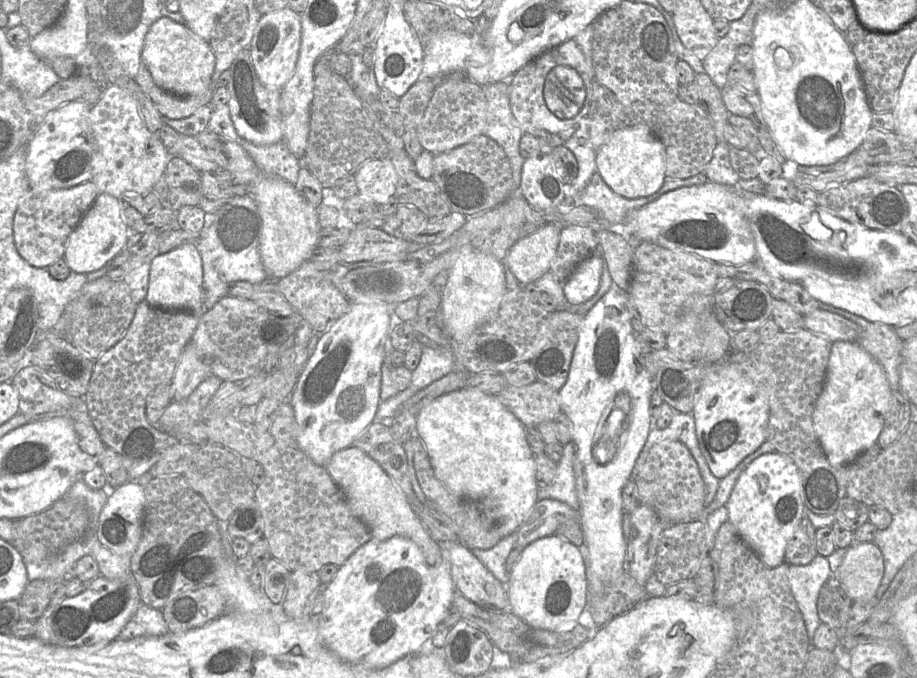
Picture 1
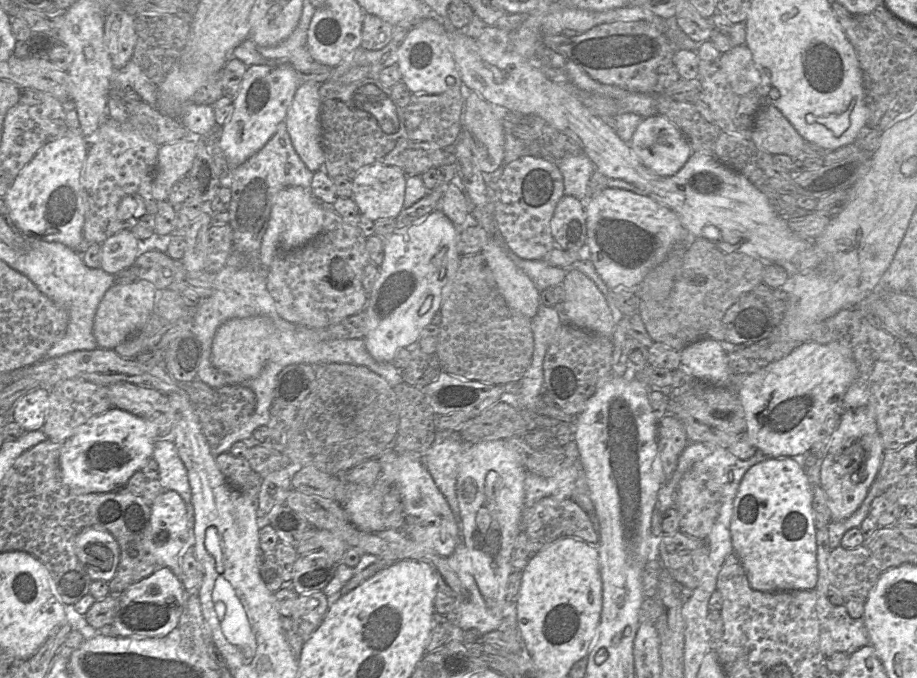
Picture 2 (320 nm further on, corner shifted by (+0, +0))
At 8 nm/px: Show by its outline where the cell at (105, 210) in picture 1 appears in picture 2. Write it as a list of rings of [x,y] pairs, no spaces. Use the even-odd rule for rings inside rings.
[[[131,229],[119,231],[107,238],[100,246],[100,268],[113,275],[131,267],[140,254],[139,241]]]

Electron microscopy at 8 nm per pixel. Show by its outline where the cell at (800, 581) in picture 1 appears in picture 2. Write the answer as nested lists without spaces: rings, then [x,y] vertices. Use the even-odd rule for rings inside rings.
[[[827,527],[816,532],[816,558],[818,568],[818,581],[815,587],[816,594],[816,612],[820,625],[820,649],[825,657],[835,653],[844,652],[851,655],[861,647],[869,644],[868,631],[862,618],[854,619],[848,612],[845,605],[833,605],[827,597],[829,589],[827,561],[831,553],[829,546],[829,535]]]

